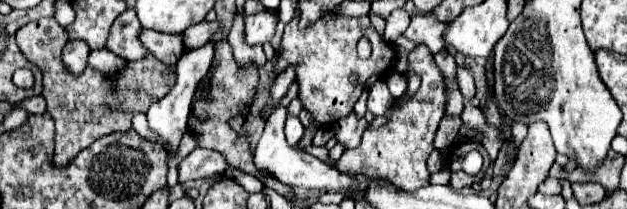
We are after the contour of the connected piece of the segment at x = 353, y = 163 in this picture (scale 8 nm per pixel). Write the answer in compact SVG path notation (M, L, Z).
M418 45L408 55L408 69L414 71L422 83L408 101L394 109L390 121L386 121L378 129L366 129L364 139L356 149L346 149L338 159L338 171L344 173L358 173L366 177L386 177L396 187L404 191L416 191L430 183L430 173L426 169L426 159L434 151L434 135L439 128L446 95L444 95L444 79L438 67L432 61L432 53L426 45Z

